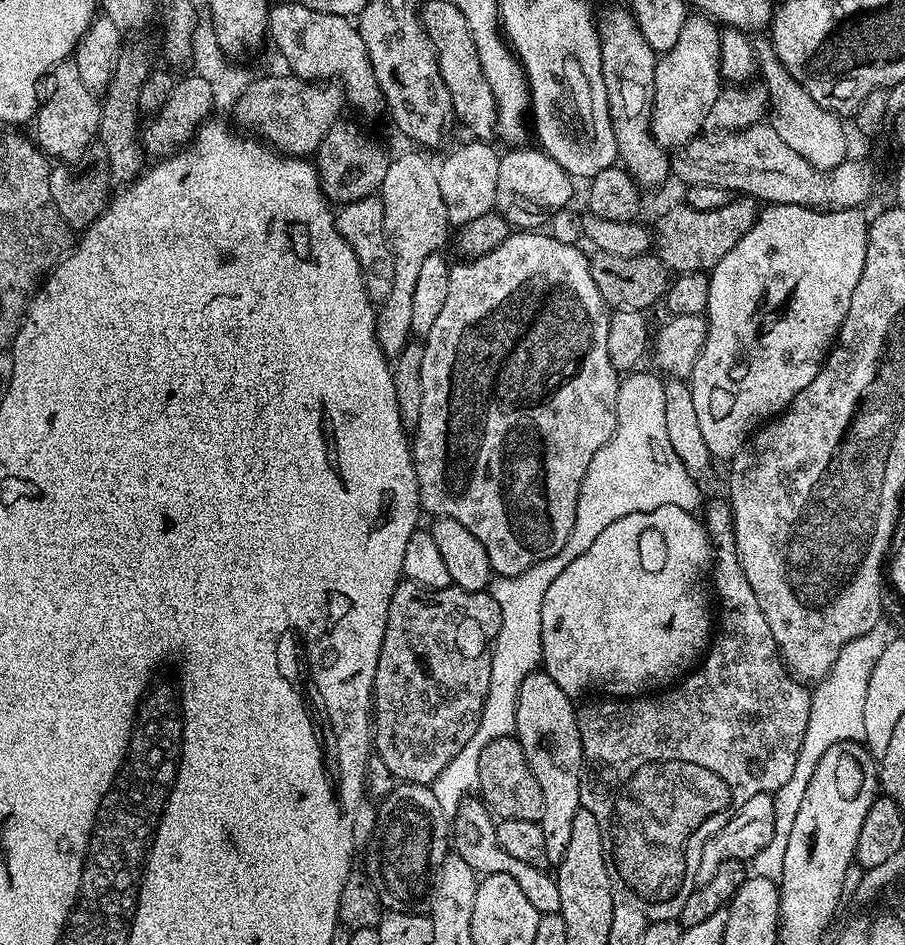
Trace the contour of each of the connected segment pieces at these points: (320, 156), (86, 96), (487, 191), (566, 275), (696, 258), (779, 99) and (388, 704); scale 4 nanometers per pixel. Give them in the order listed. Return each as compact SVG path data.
M347 118L336 120L334 126L326 130L326 138L322 138L314 153L320 189L326 199L336 206L377 195L382 178L386 178L389 159L390 153L374 137L367 136L354 121Z
M66 59L52 67L38 92L39 104L34 117L34 143L45 156L56 162L79 162L89 155L100 130L100 100L97 93L86 90L78 78L78 66Z
M471 143L454 149L441 164L438 164L438 186L442 186L442 198L446 202L449 225L452 226L474 222L474 218L482 218L482 214L491 212L496 207L501 153L495 152L491 143Z
M516 230L508 235L506 242L485 256L460 262L464 264L453 263L449 270L446 302L423 341L422 414L410 440L412 458L416 462L420 506L427 515L429 512L436 516L432 518L456 520L466 526L466 530L474 534L478 542L482 542L486 558L496 576L521 576L530 566L558 554L558 550L566 546L566 538L570 538L570 530L574 526L578 494L586 478L586 470L594 454L598 454L600 447L616 429L621 377L606 350L610 307L594 284L589 253L584 253L581 248L575 244L558 242L556 237L544 230Z
M734 198L728 205L716 210L696 210L680 202L677 208L668 208L654 224L654 248L661 262L673 273L703 272L707 273L754 226L758 215L758 204L752 198Z
M755 37L752 48L756 54L757 71L763 76L762 82L767 91L768 123L777 131L778 138L792 150L798 151L798 154L815 168L824 171L837 168L849 155L848 138L840 122L841 117L827 108L820 107L805 88L788 73L769 37Z
M407 578L401 579L396 585L394 594L390 598L390 610L386 618L384 627L384 637L382 638L382 650L378 654L378 666L374 674L374 686L372 694L374 697L374 752L382 758L390 774L397 781L406 784L427 784L446 770L446 766L474 738L474 730L478 730L482 710L486 702L486 694L490 690L490 662L492 661L492 643L496 640L496 635L500 629L500 611L498 602L487 591L467 592L455 586L440 588L444 586L425 586Z

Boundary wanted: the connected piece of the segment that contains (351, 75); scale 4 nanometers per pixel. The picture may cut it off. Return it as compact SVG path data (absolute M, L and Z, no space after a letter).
M299 2L273 3L268 10L268 36L276 43L282 59L288 63L287 71L301 80L322 82L333 78L344 90L344 99L360 112L385 111L384 95L374 78L366 42L362 42L359 27L349 17L310 10Z

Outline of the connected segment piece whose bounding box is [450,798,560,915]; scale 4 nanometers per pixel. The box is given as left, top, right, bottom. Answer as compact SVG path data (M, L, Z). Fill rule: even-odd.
M469 798L460 804L456 815L450 820L450 836L454 841L455 855L466 858L466 862L477 874L489 876L490 874L510 874L514 882L522 889L522 894L530 898L530 906L541 915L546 913L559 912L558 886L555 875L551 871L526 866L526 862L518 862L511 854L506 854L496 837L497 821L491 812L488 811L487 804L480 798Z

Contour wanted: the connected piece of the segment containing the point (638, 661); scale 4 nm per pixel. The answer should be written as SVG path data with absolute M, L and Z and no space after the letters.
M658 506L652 511L635 512L612 522L610 526L598 534L586 551L579 555L574 562L570 562L562 573L550 584L542 600L542 666L547 675L558 683L558 688L568 696L576 698L578 694L588 691L590 688L606 690L609 695L620 698L632 698L653 690L658 690L681 679L708 650L714 620L710 618L710 592L708 587L708 575L711 569L712 551L711 540L703 523L694 517L686 508L678 506Z

